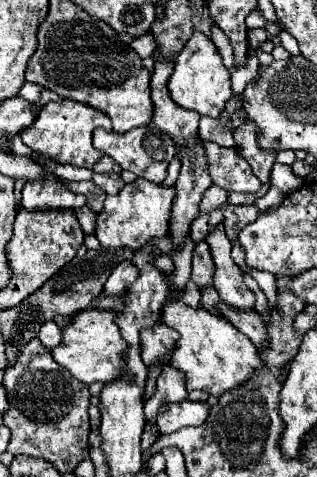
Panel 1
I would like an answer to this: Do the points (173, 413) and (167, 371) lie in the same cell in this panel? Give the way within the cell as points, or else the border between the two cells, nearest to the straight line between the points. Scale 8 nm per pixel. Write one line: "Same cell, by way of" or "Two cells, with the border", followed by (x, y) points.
Two cells, with the border (157, 427), (157, 417), (159, 416), (159, 409), (163, 407), (165, 403), (173, 404), (176, 402), (181, 402), (183, 401), (183, 399), (187, 398)

